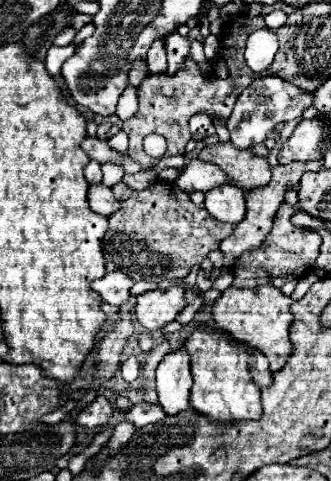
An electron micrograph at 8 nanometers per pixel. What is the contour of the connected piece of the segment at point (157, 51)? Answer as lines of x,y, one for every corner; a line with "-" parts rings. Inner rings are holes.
156,41
150,51
148,51
148,71
150,73
166,73
166,53
164,53
164,43

